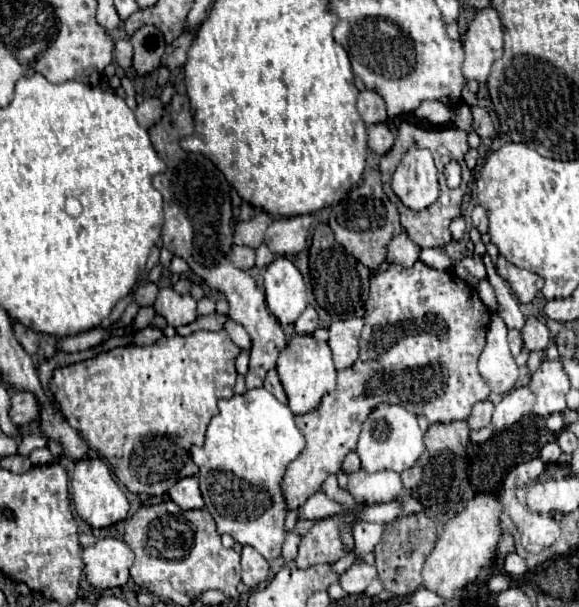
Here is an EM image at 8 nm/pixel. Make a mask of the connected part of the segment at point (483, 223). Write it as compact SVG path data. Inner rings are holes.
M475 206L473 208L473 214L471 214L471 220L473 220L473 226L479 232L487 232L487 212L485 212L485 208Z

